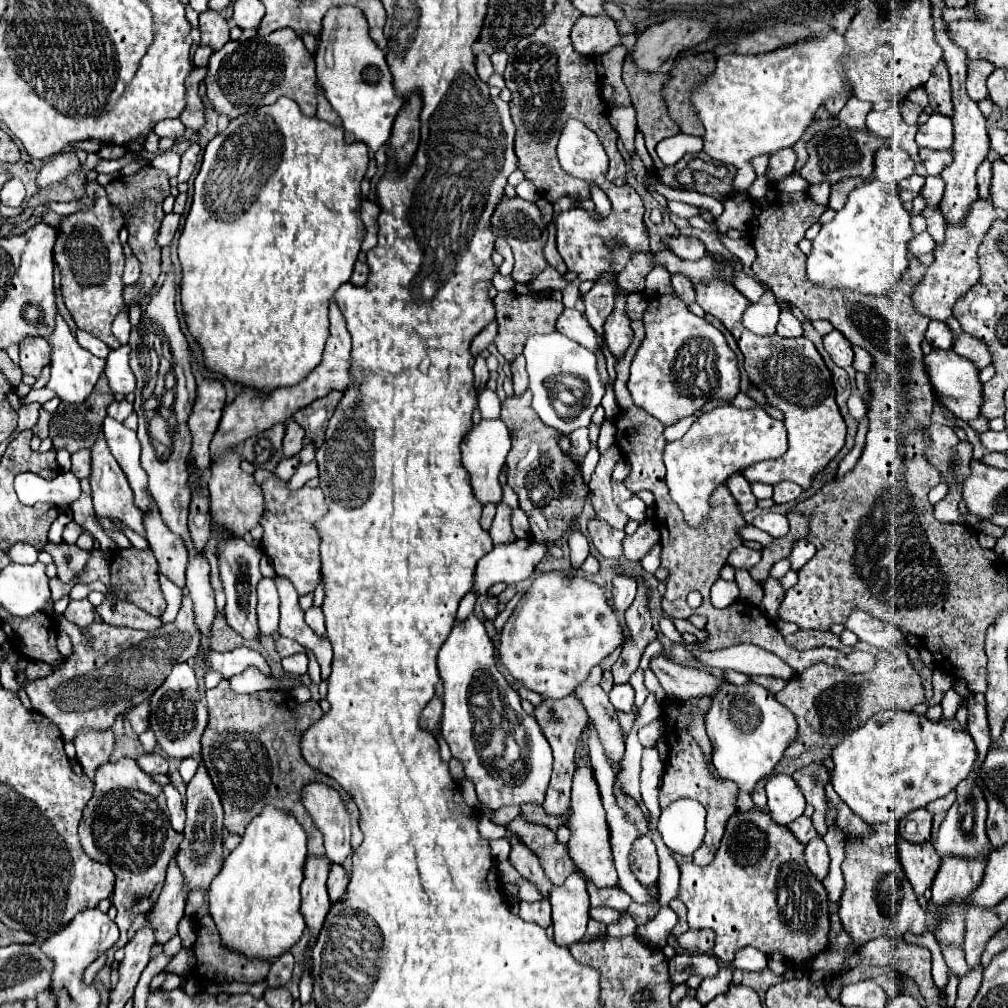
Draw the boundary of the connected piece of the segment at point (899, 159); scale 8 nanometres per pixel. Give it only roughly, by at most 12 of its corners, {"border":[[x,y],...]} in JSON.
{"border":[[903,149],[875,153],[875,179],[893,185],[913,175]]}

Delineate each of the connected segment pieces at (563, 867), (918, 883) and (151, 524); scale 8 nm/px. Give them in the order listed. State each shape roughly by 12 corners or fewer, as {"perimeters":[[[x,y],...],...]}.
{"perimeters":[[[515,817],[507,825],[543,861],[553,885],[579,873],[553,829]],[[899,837],[899,857],[915,895],[931,887],[941,857],[931,843]],[[155,503],[143,513],[159,571],[185,587],[185,543],[161,519]]]}

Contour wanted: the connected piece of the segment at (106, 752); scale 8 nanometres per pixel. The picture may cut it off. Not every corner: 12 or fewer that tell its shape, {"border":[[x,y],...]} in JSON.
{"border":[[81,729],[73,739],[87,777],[109,759],[111,729]]}

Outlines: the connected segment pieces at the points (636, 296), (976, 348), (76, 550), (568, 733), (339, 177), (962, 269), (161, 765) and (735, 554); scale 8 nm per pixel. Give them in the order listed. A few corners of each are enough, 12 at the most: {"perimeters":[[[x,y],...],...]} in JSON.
{"perimeters":[[[643,293],[627,297],[627,313],[631,319],[641,319],[647,309]],[[961,333],[953,351],[977,369],[991,363],[987,345]],[[47,543],[59,579],[73,581],[85,569],[91,551],[77,545]],[[575,695],[535,707],[555,759],[543,807],[569,805],[575,749],[589,717]],[[289,97],[209,141],[179,237],[211,371],[321,363],[367,145]],[[977,199],[915,287],[919,313],[945,321],[979,281],[977,249],[995,207]],[[159,753],[137,759],[147,773],[167,773],[169,763]],[[735,547],[727,563],[735,569],[751,569],[761,561],[761,551]]]}

